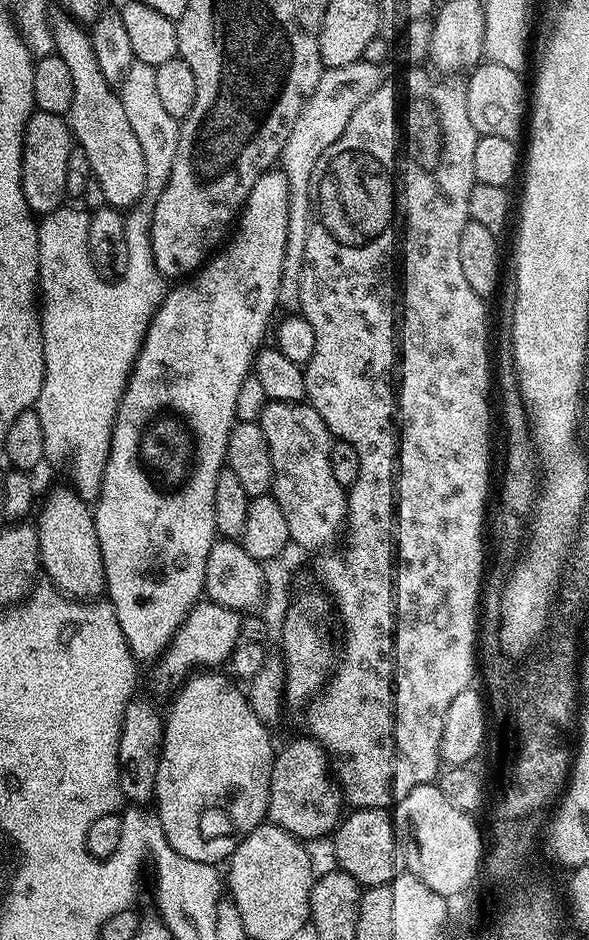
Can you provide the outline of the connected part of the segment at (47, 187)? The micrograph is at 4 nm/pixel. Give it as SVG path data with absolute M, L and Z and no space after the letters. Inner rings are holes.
M39 110L33 111L24 131L20 181L26 206L34 214L47 214L65 203L68 196L66 162L70 162L70 150L73 146L74 137L65 117L46 114Z

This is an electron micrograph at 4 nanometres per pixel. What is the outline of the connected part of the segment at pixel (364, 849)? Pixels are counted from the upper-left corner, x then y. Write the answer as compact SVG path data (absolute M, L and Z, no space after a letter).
M358 808L349 813L341 819L330 840L332 852L340 863L337 864L339 871L350 874L361 886L368 888L390 883L398 874L396 831L391 815L383 808Z

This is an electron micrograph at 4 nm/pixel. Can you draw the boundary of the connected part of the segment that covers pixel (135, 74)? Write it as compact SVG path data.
M133 59L130 70L126 70L123 80L118 85L122 110L126 110L126 118L138 138L138 146L142 146L142 154L146 158L146 189L149 193L159 194L170 178L170 170L174 166L174 154L178 150L180 125L166 109L162 107L162 98L158 94L158 78L156 69L146 62Z

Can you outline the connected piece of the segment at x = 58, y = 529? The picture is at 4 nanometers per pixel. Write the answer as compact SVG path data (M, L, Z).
M75 487L56 488L45 500L43 497L38 516L39 512L40 522L37 522L35 529L40 543L40 567L52 587L81 602L92 602L103 597L106 592L104 563L102 550L98 546L96 517L89 501L80 497Z

